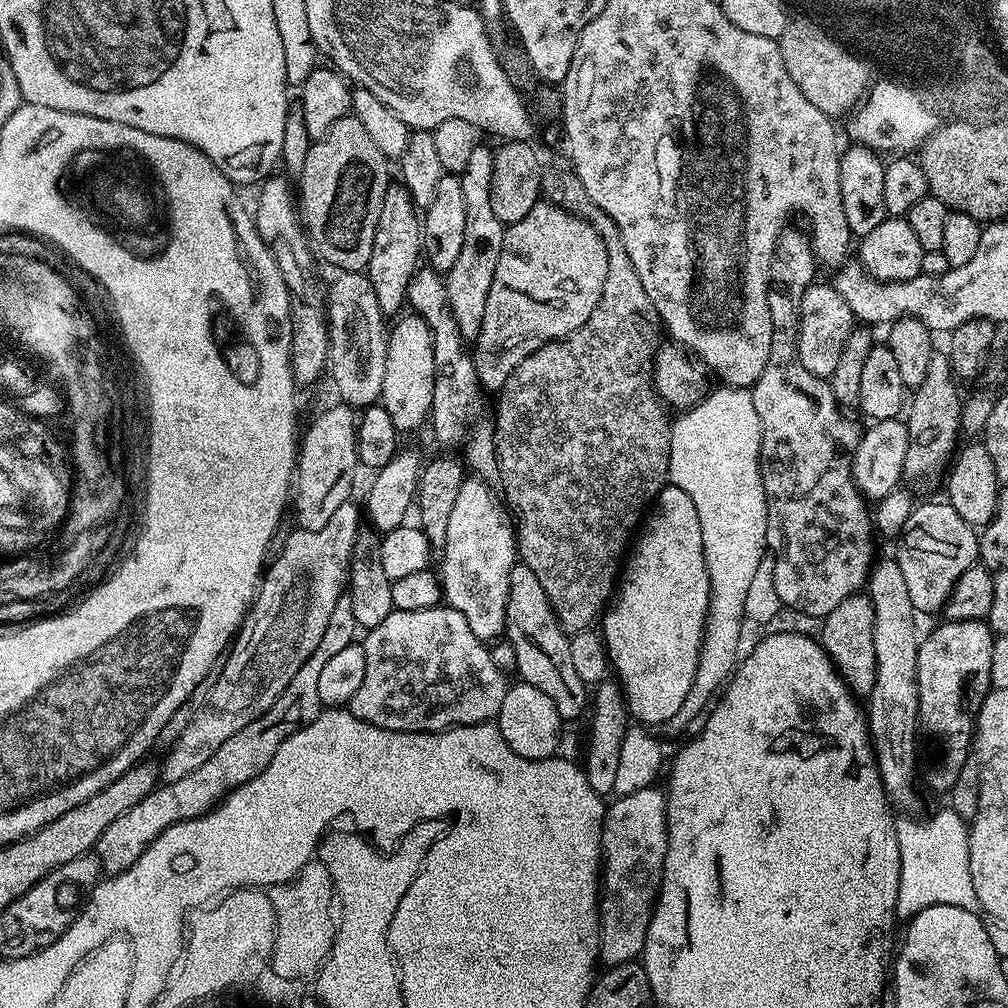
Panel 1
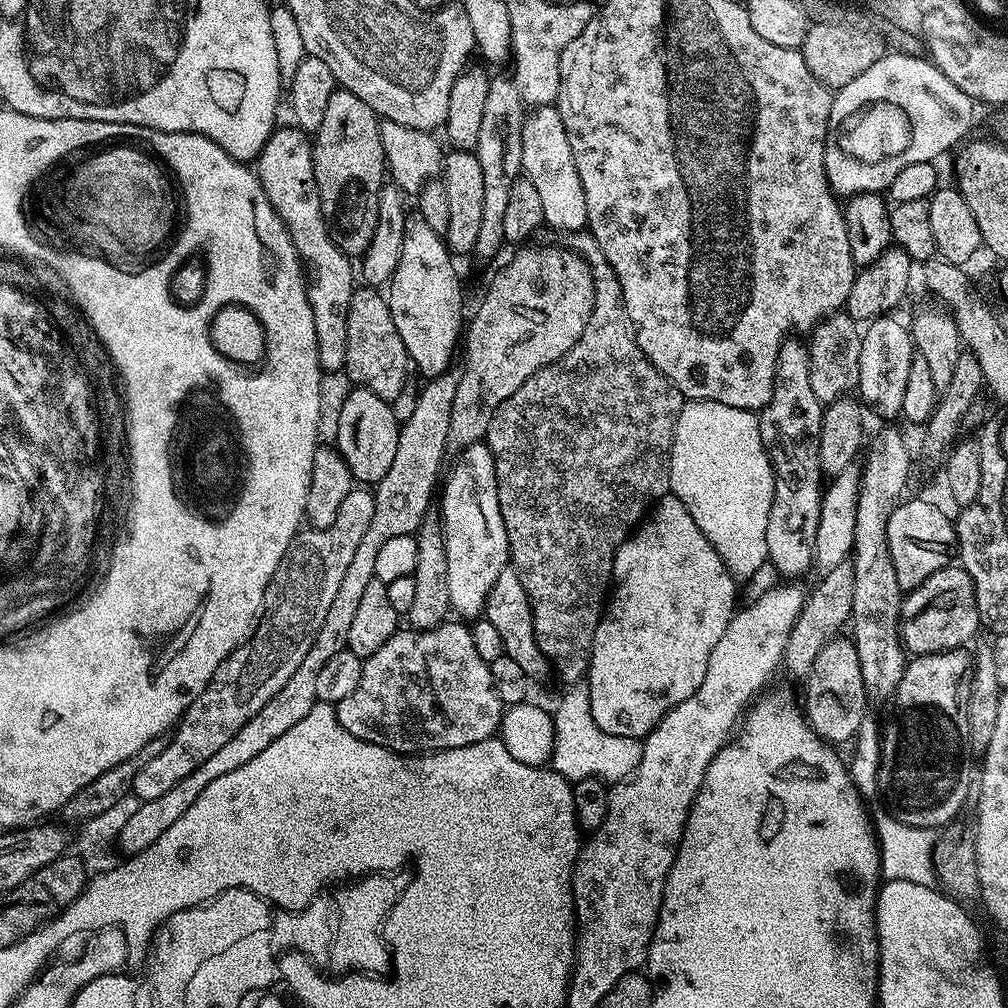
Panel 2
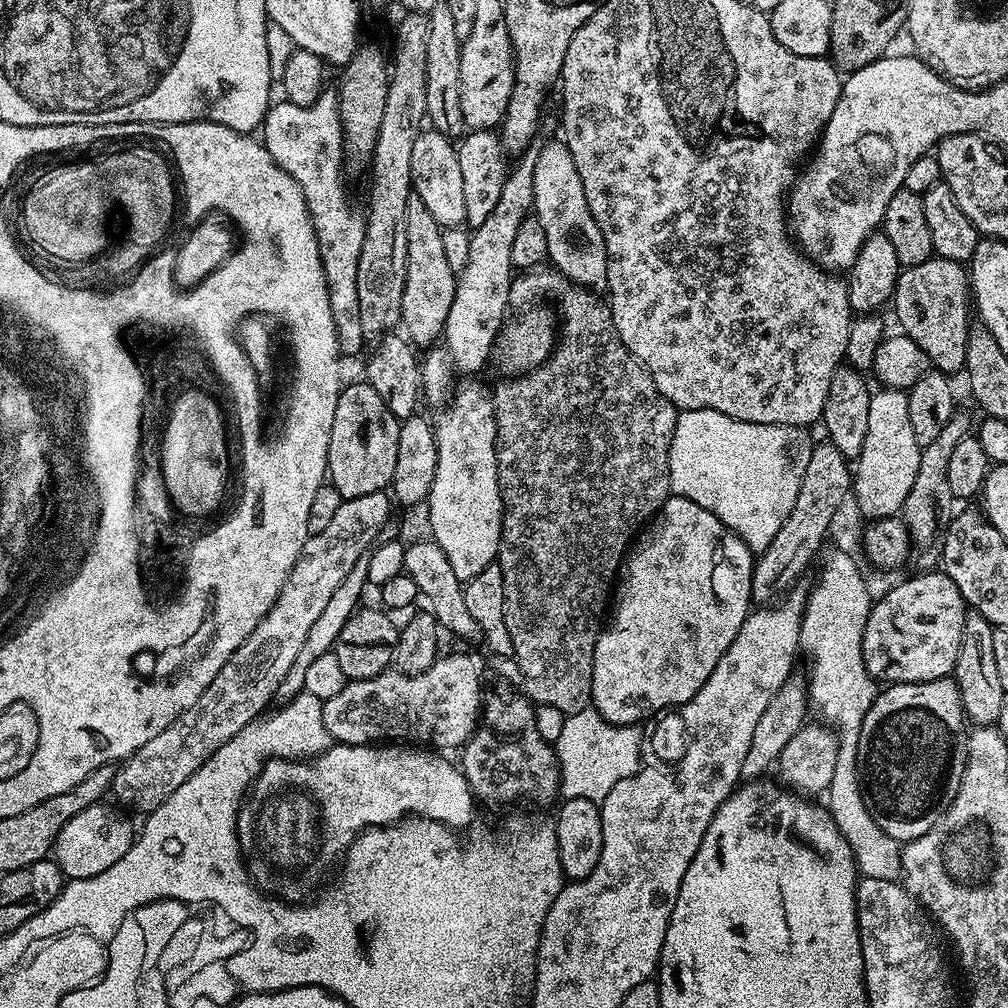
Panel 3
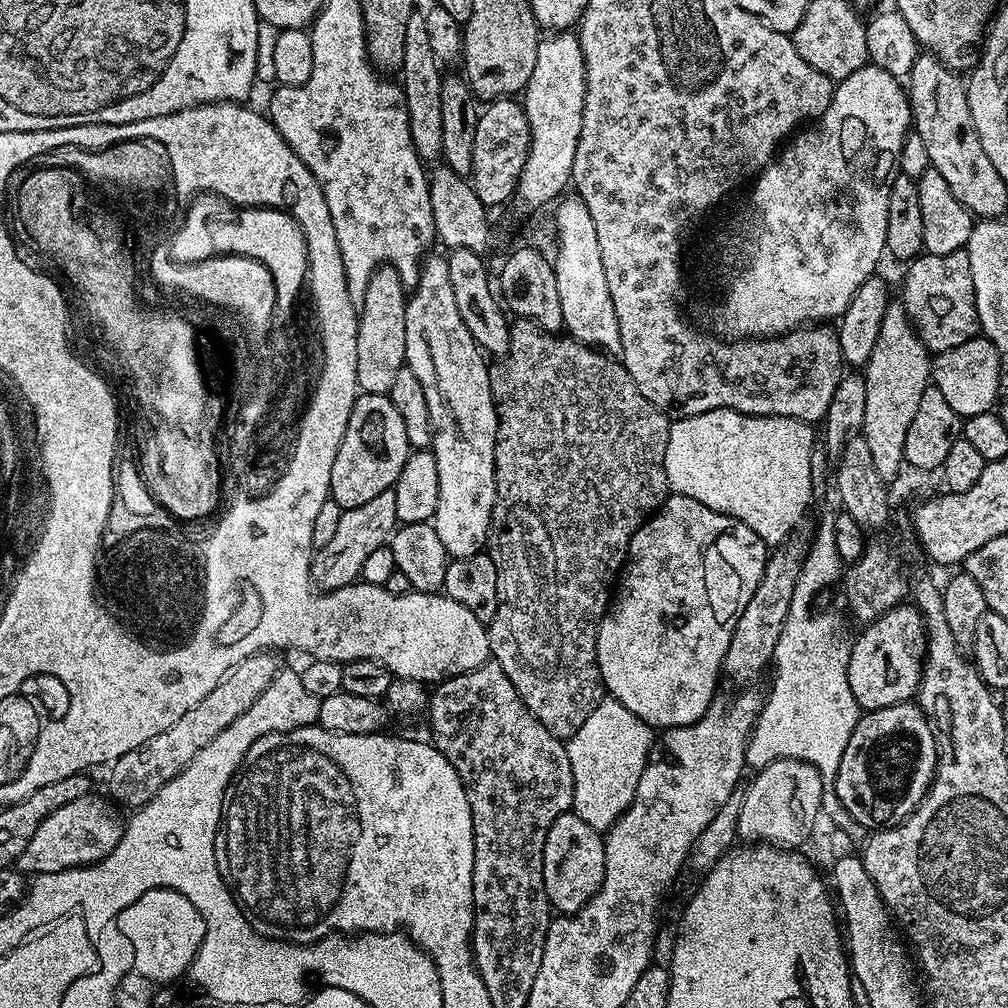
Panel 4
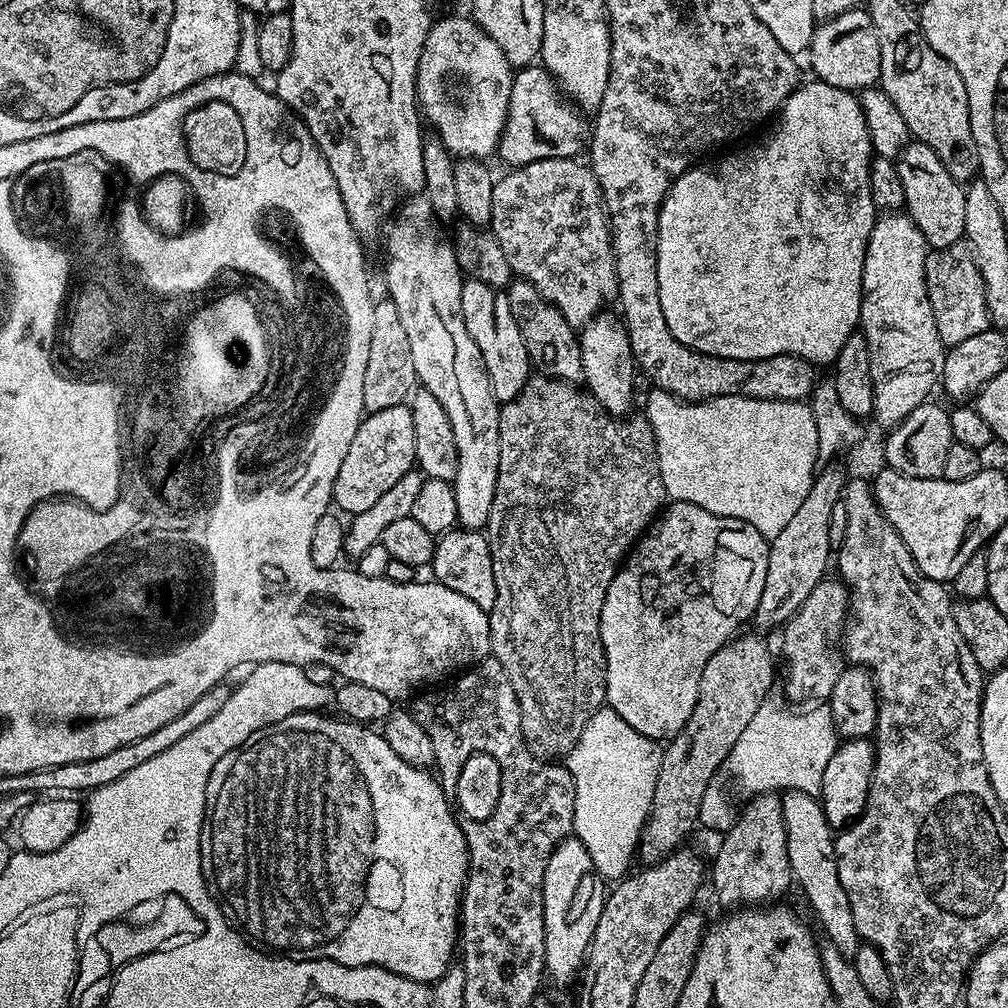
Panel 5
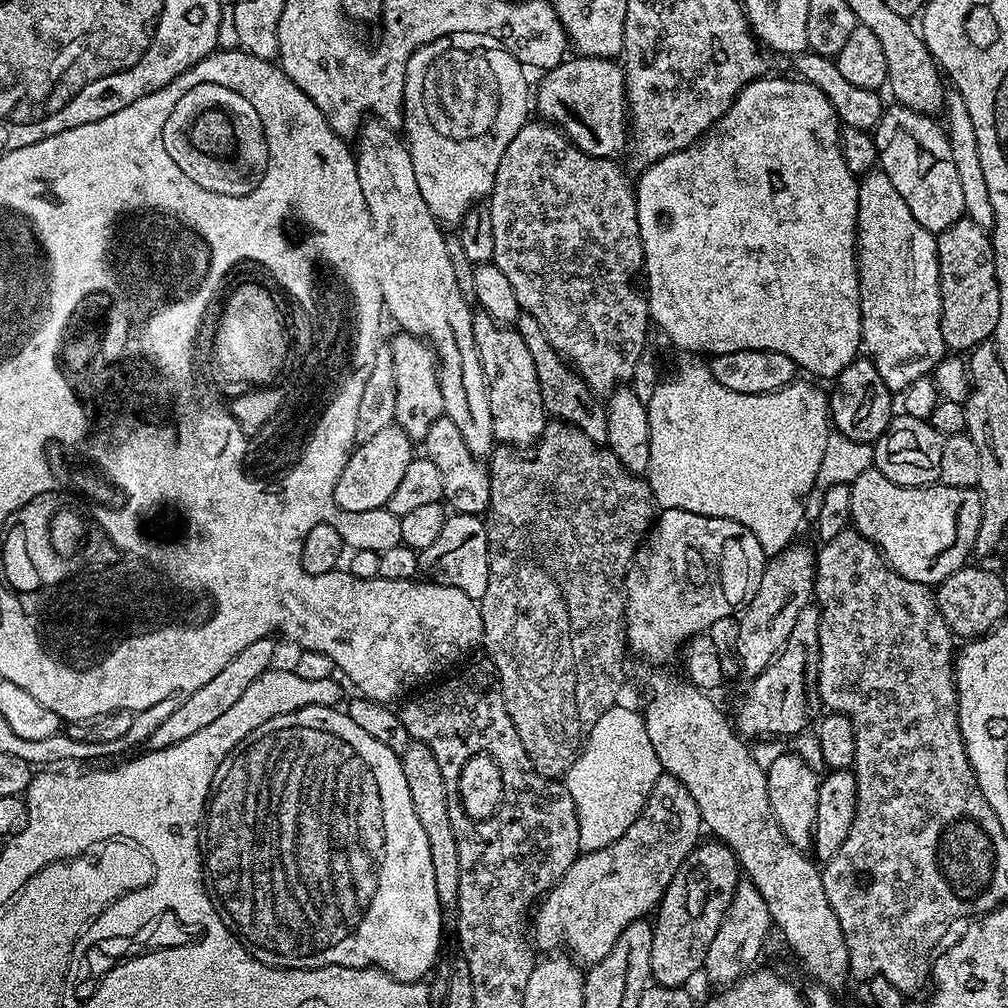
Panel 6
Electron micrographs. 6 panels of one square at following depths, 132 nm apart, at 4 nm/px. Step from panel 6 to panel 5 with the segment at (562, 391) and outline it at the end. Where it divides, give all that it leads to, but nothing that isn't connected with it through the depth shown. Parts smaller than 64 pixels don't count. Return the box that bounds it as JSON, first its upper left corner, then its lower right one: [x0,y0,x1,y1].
[506,279,583,381]

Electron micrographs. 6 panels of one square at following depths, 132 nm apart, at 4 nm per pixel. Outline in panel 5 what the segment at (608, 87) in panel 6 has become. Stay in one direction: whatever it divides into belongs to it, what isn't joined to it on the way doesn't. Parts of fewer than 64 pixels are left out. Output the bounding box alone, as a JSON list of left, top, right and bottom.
[498,62,589,169]

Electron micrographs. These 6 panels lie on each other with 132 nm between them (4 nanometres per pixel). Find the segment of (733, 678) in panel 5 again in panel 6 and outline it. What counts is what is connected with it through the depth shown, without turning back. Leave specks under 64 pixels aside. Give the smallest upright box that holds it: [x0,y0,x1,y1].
[530,775,702,966]

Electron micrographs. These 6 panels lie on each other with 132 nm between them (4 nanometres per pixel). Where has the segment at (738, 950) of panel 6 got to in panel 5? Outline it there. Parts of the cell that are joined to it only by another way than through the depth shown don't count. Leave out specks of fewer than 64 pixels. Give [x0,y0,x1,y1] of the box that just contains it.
[710,794,793,910]

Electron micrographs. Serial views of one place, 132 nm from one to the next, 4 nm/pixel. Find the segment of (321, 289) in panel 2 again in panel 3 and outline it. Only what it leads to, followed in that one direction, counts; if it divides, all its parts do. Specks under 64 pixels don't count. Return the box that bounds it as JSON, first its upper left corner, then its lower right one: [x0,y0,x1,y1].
[262,90,366,357]

